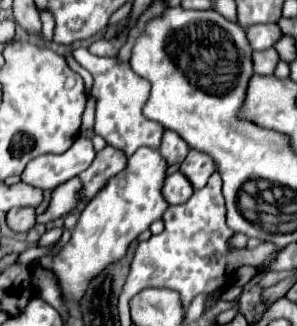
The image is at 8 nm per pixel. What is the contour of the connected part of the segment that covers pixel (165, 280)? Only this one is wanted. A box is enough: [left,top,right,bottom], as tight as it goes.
[118,172,277,310]

